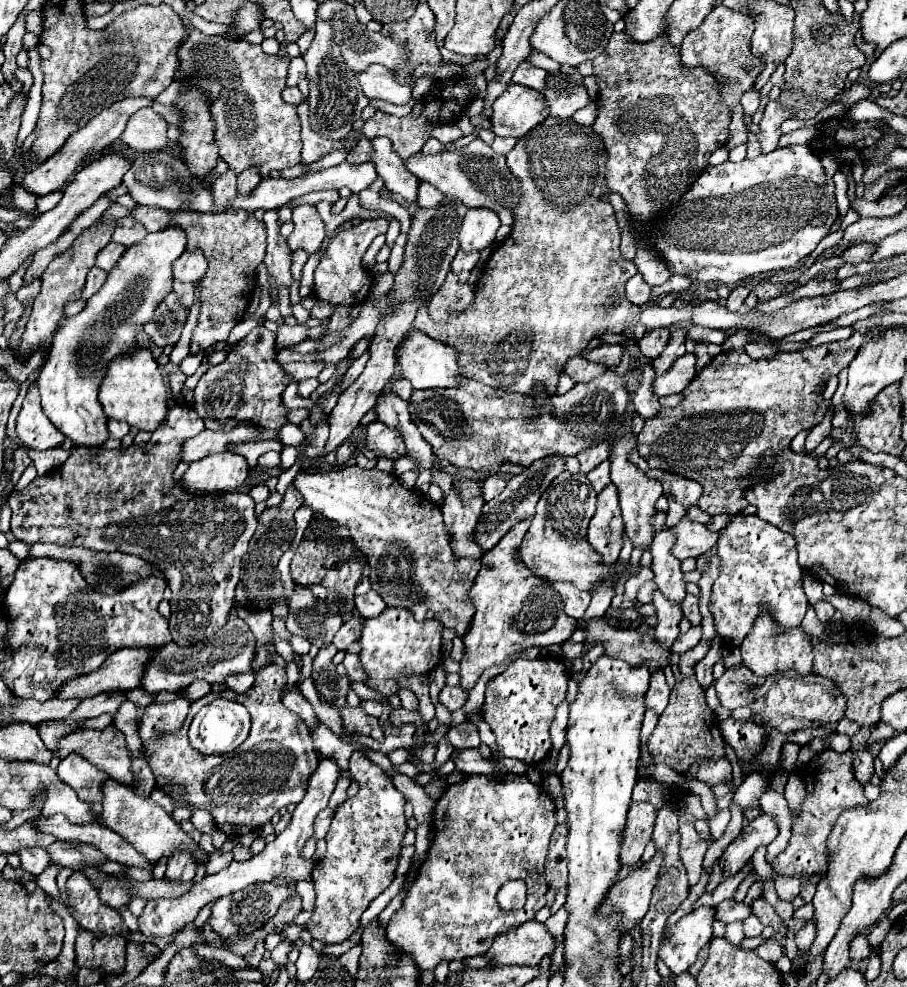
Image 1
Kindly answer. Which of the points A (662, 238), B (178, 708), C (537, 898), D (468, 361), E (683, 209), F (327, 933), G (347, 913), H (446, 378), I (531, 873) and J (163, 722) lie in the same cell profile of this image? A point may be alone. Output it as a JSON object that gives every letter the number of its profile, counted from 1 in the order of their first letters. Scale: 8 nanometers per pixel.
{"A":1,"B":2,"C":3,"D":4,"E":1,"F":5,"G":5,"H":6,"I":3,"J":2}

